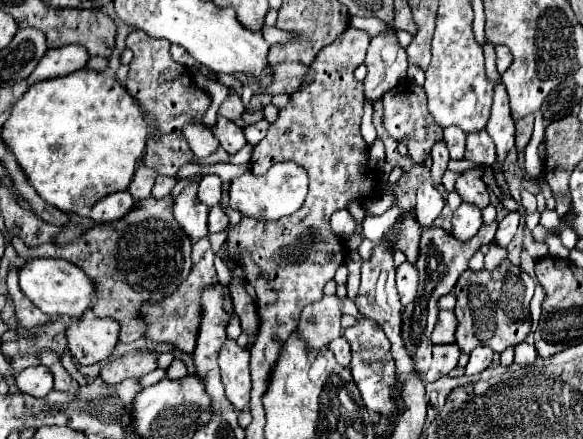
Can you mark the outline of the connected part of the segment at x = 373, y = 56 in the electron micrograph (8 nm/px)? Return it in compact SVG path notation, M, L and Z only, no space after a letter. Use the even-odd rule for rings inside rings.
M385 33L381 37L371 39L365 65L365 97L373 101L393 89L401 79L405 79L409 67L407 53L397 43L393 33Z

